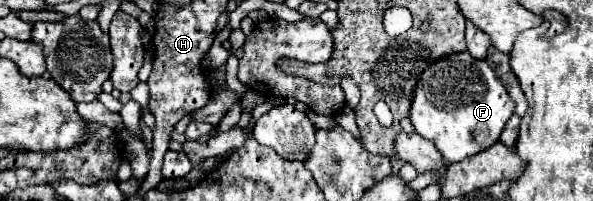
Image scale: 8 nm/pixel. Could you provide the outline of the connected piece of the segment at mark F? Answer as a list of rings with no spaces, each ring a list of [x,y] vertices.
[[[460,52],[434,62],[422,74],[412,102],[410,122],[422,138],[428,138],[442,152],[448,164],[454,164],[498,142],[512,114],[514,102],[486,60],[472,60],[468,52]]]

